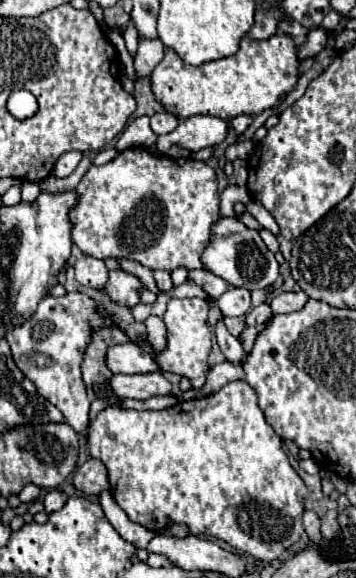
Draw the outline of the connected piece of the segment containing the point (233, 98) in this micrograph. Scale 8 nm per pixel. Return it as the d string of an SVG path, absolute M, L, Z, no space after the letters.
M278 32L268 40L252 40L246 36L234 56L212 60L202 66L186 64L174 50L166 50L166 56L152 72L152 92L156 100L178 118L208 114L232 120L240 114L258 116L268 108L276 108L284 96L296 88L298 76L298 46L292 36Z

